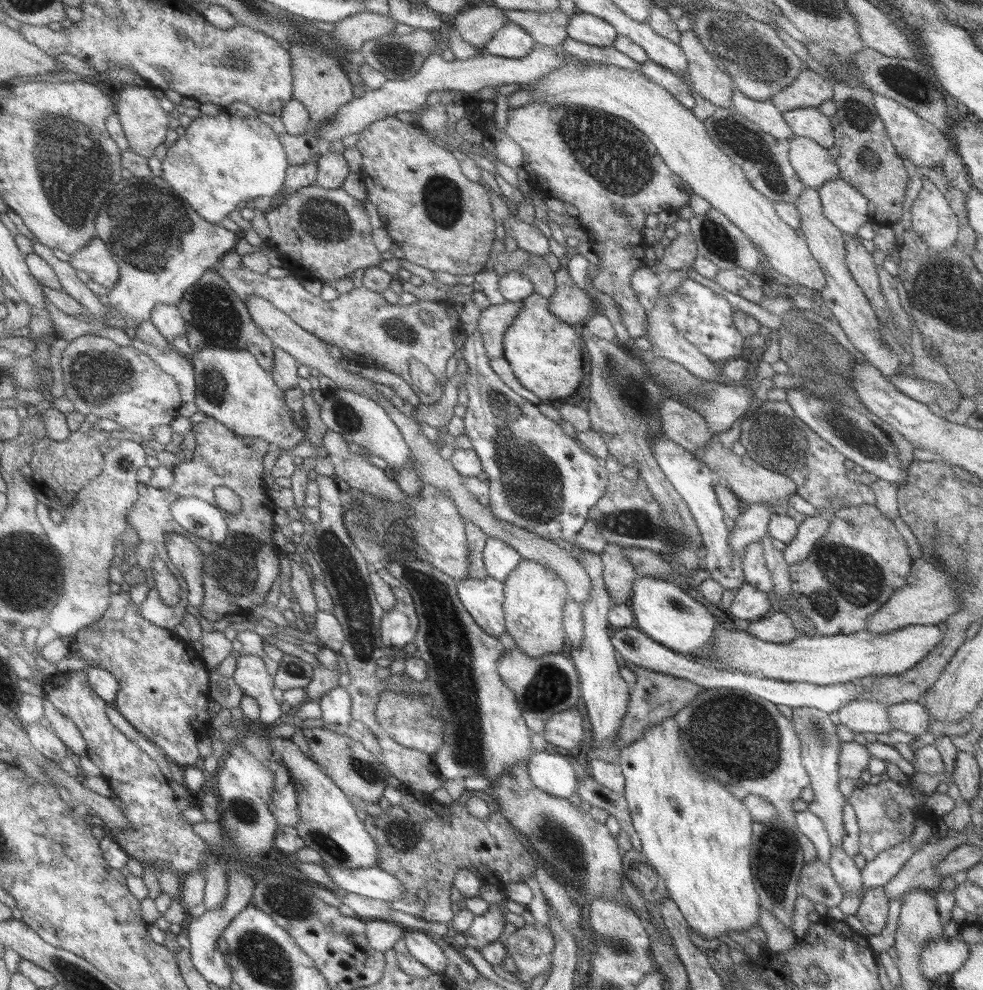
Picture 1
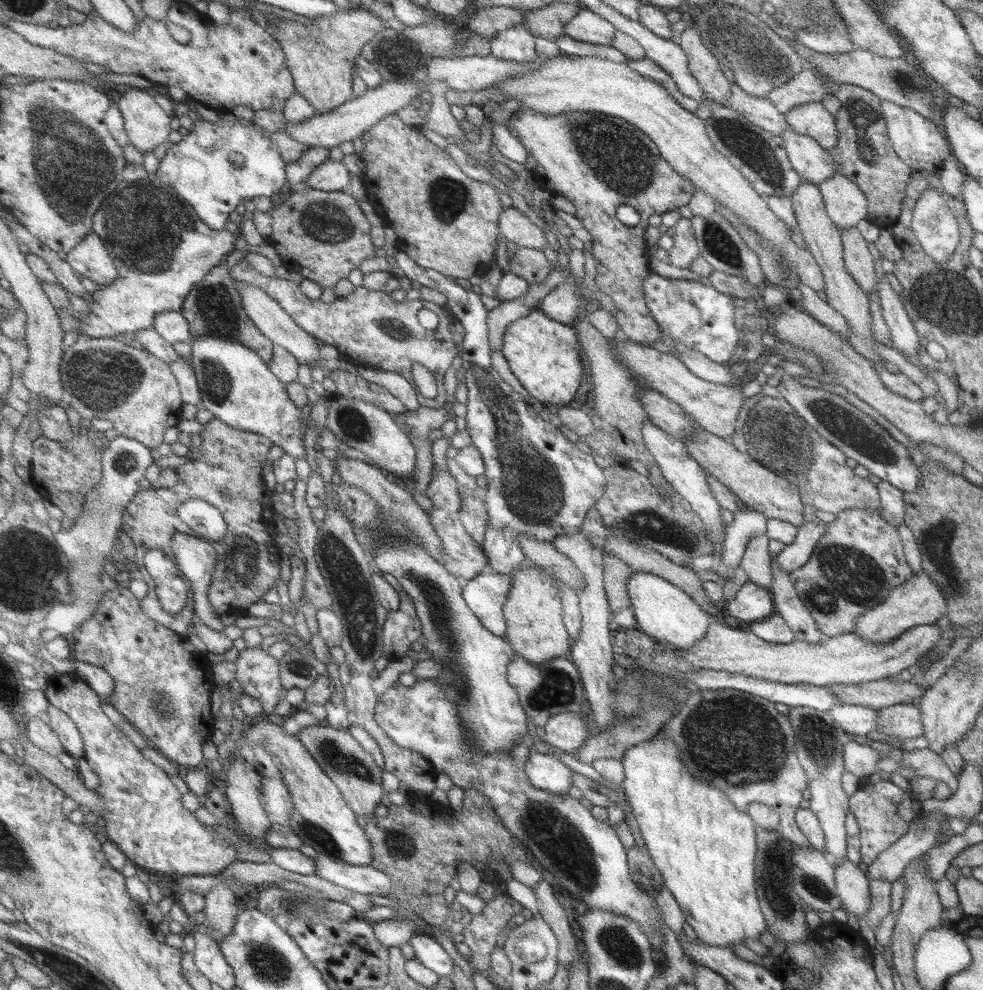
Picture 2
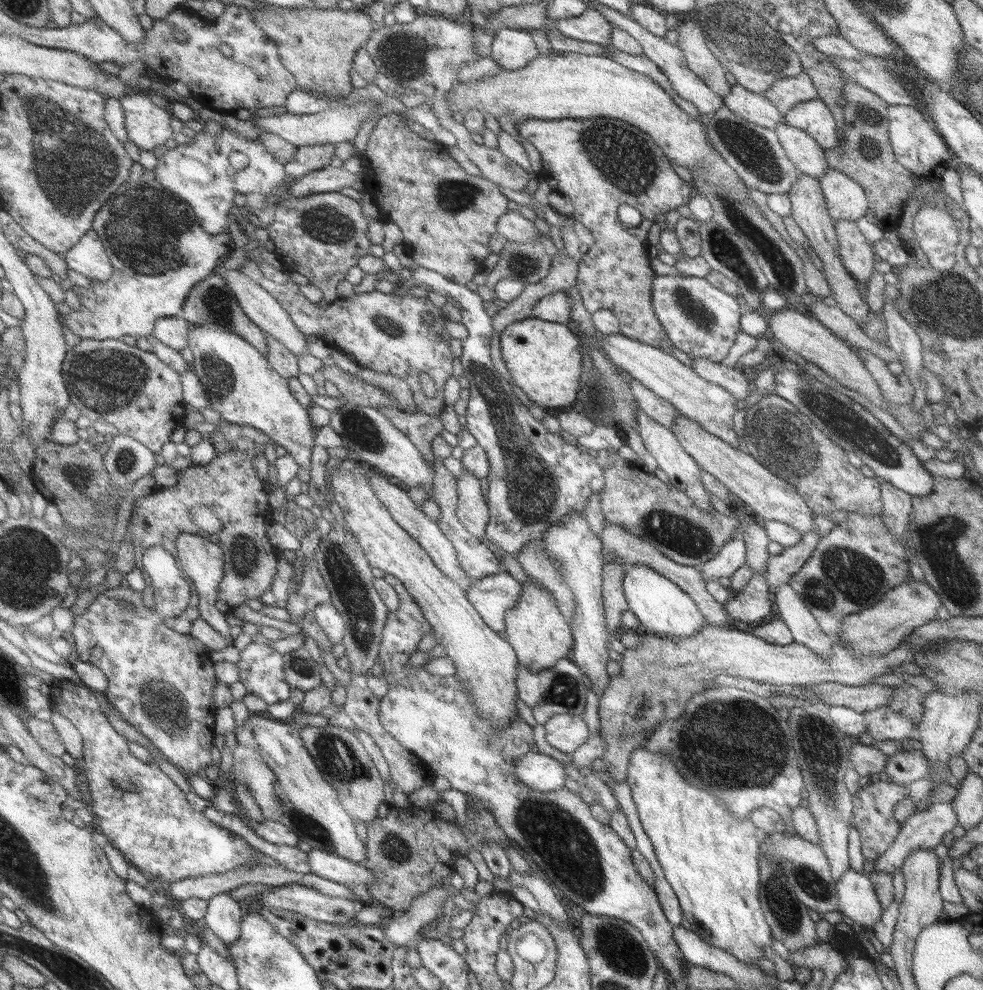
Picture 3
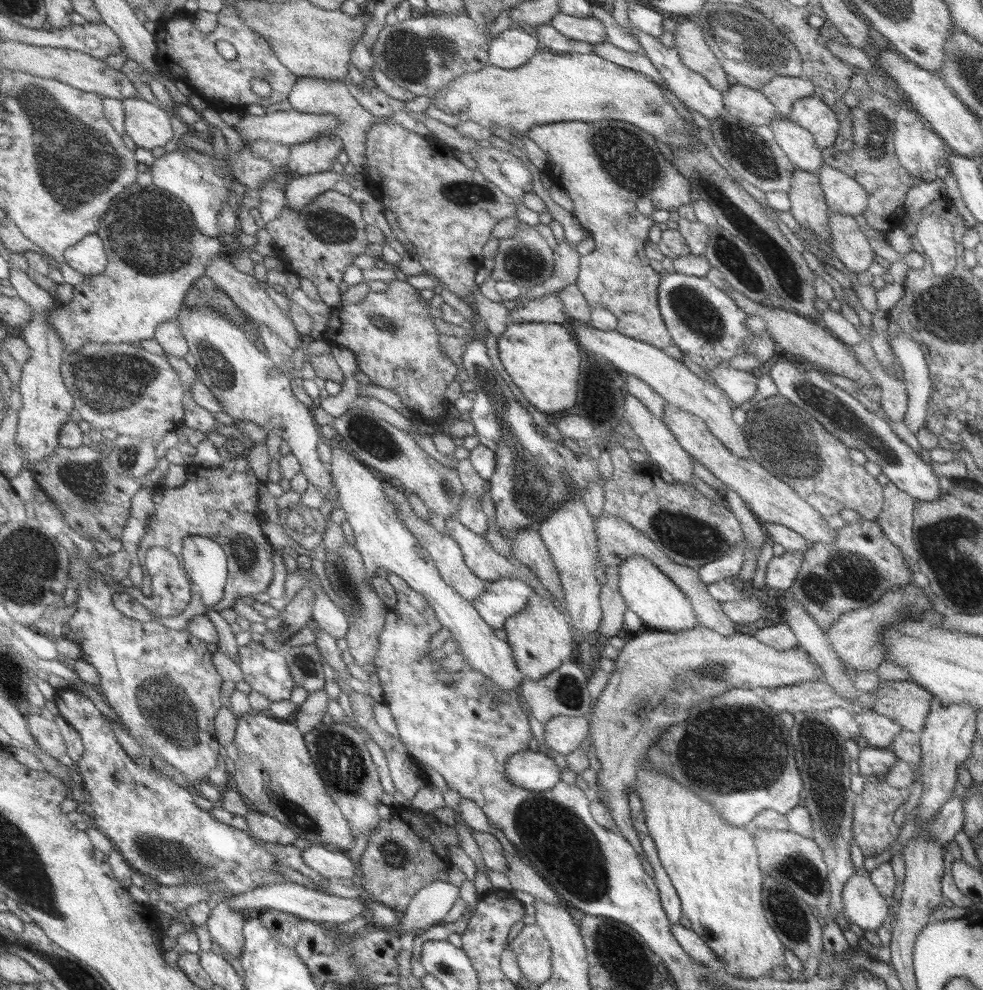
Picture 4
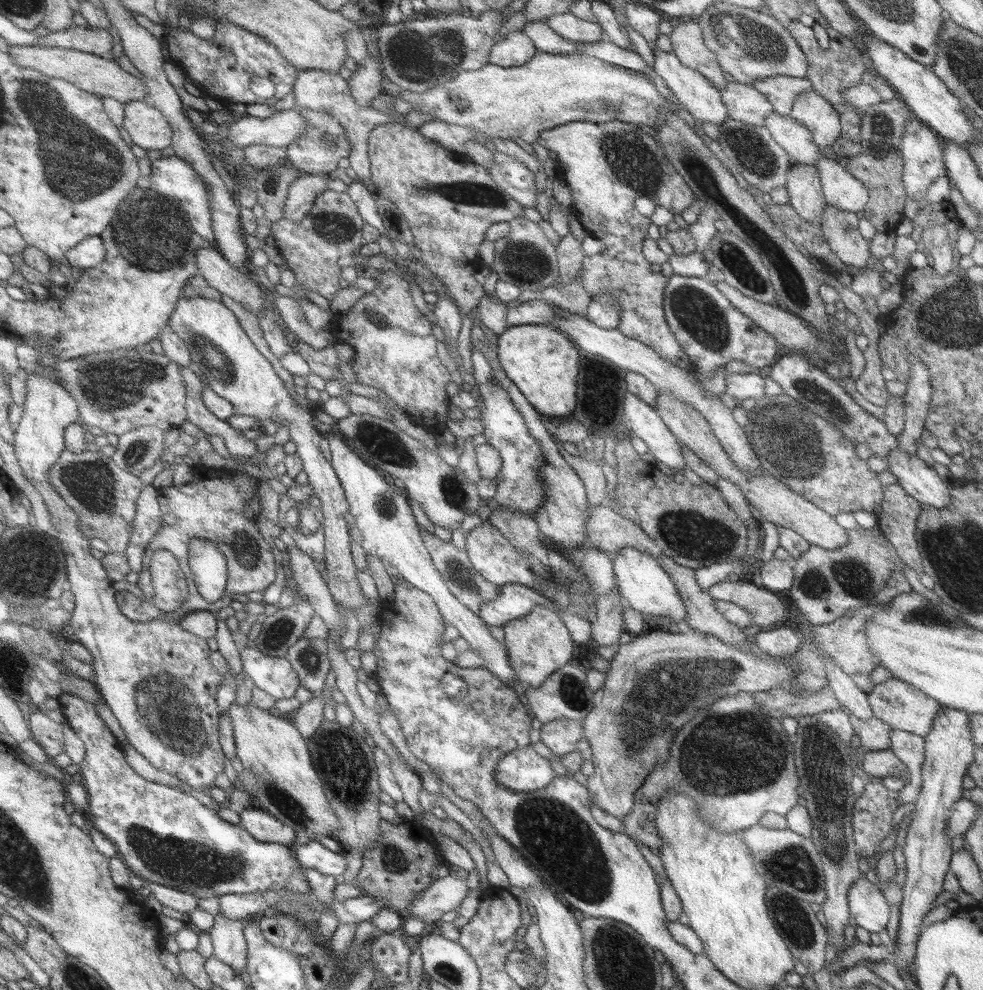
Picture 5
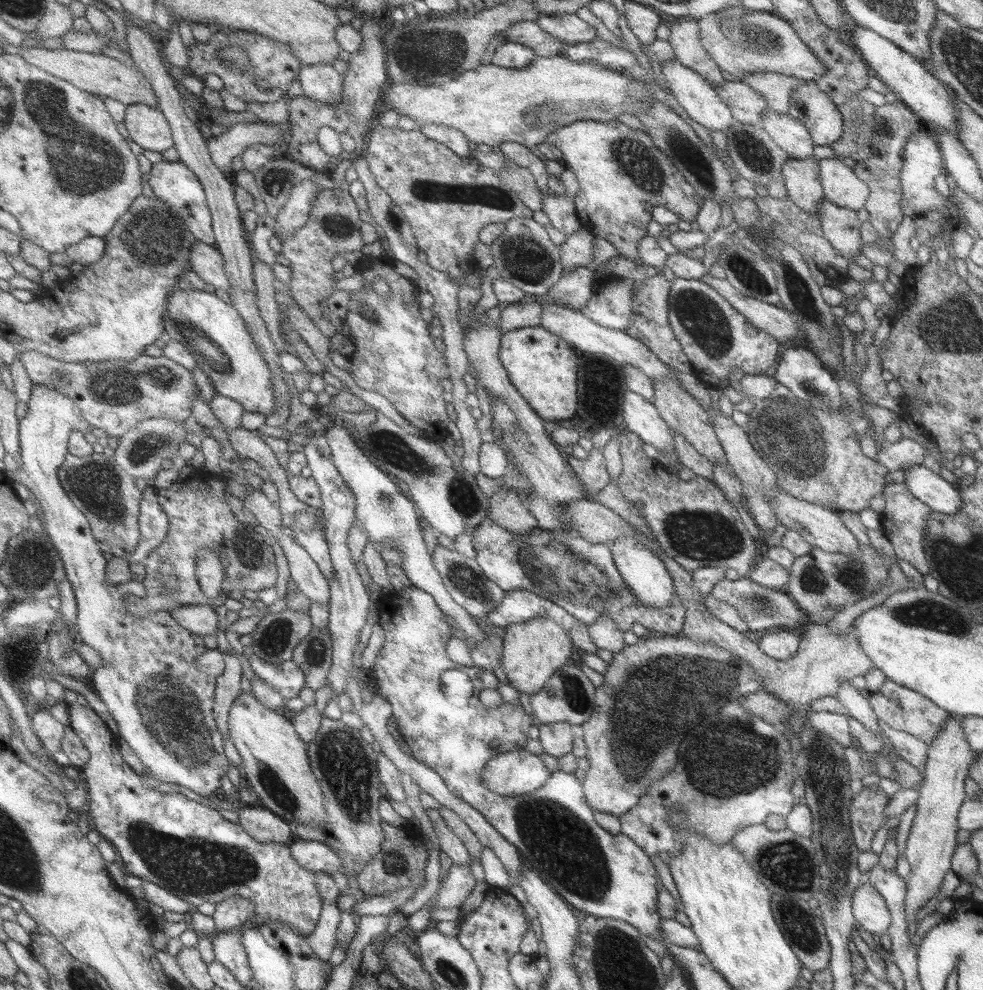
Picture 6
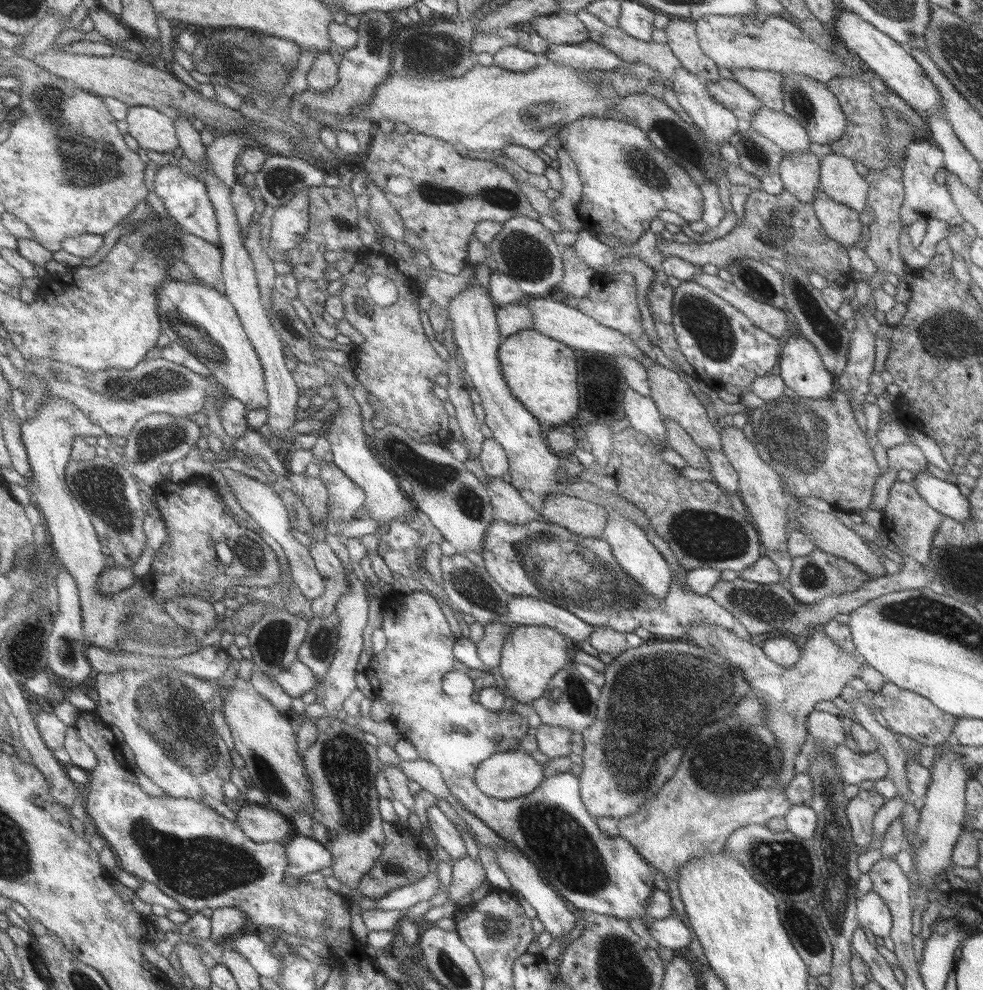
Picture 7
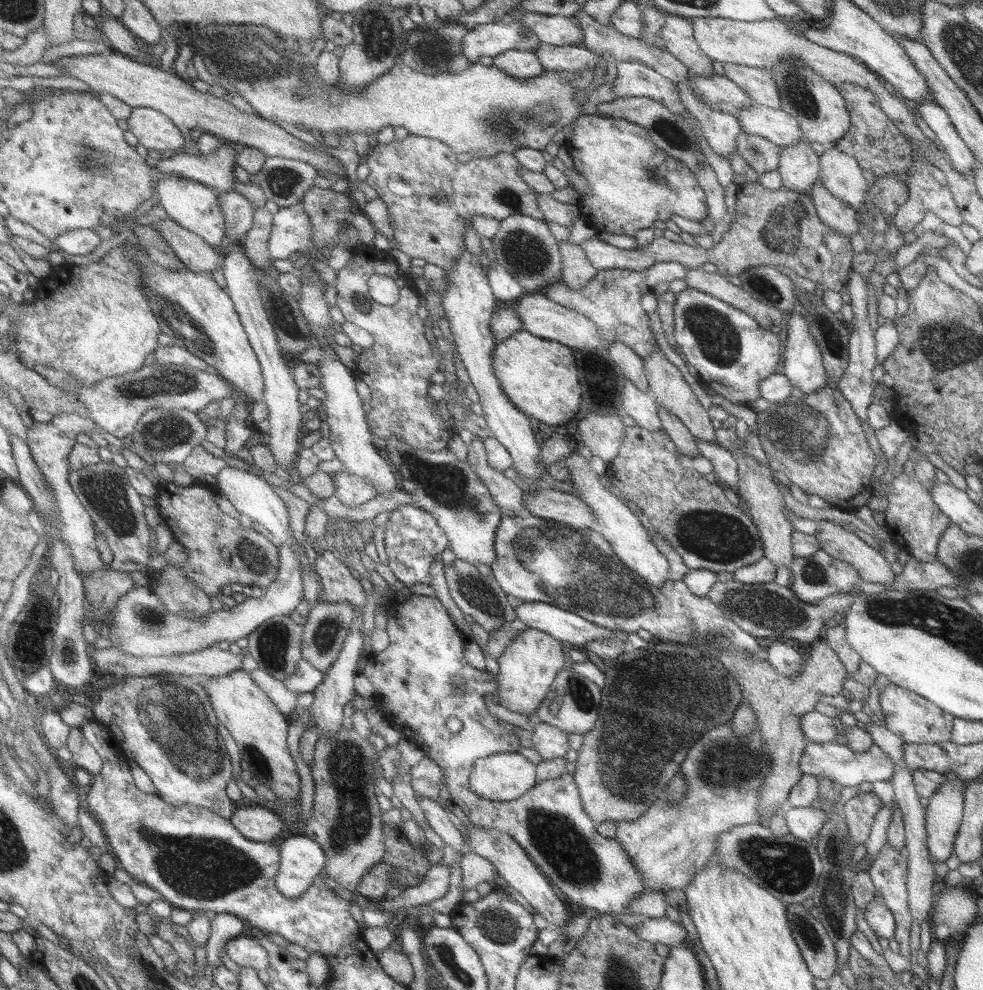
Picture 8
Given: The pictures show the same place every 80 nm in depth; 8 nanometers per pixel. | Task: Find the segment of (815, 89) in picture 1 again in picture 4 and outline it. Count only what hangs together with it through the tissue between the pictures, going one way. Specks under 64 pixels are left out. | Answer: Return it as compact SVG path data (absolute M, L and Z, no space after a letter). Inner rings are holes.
M775 75L758 90L774 106L779 117L786 117L794 100L812 96L810 80L799 77Z

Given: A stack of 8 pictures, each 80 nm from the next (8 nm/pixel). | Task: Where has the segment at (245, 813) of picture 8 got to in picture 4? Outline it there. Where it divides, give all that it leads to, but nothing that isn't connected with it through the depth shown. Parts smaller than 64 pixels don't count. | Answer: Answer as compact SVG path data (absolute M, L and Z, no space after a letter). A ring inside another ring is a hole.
M251 810L246 819L250 832L265 843L288 846L297 840L298 834L272 814Z

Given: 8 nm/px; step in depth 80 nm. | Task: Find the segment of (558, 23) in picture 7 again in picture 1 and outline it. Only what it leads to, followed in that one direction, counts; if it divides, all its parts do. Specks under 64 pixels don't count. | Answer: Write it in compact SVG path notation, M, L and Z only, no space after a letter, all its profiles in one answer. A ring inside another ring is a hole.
M575 11L567 22L566 36L570 40L585 45L612 47L616 33L607 22L600 20L599 17Z

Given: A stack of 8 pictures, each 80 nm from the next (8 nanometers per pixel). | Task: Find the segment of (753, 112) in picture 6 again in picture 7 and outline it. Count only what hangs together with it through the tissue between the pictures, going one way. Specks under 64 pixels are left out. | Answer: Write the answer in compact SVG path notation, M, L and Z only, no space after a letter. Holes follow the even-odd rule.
M719 77L715 82L706 81L706 89L711 98L732 112L737 120L748 121L760 105L754 95L733 79Z

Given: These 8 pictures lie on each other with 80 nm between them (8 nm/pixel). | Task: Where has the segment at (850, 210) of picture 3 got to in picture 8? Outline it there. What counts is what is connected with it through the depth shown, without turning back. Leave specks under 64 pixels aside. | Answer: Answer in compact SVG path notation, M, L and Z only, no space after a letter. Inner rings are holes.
M832 145L818 156L818 182L836 199L859 210L865 203L867 182L861 174L861 166L848 154Z

